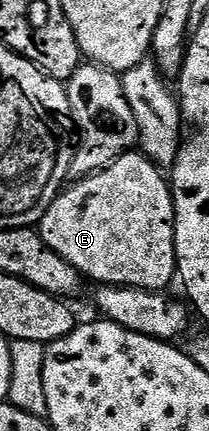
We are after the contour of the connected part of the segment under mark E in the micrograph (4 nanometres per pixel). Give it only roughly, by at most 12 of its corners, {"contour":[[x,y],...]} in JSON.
{"contour":[[137,150],[60,192],[37,230],[81,276],[161,292],[170,183]]}

